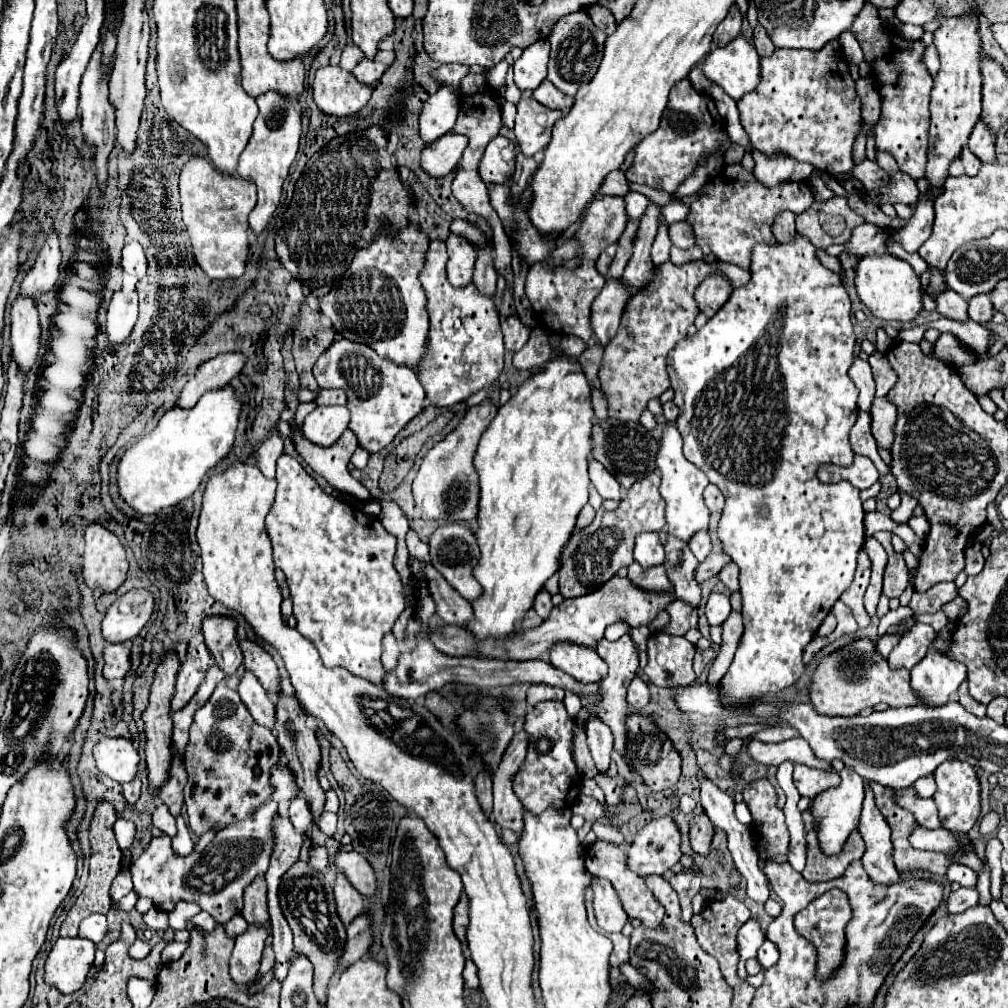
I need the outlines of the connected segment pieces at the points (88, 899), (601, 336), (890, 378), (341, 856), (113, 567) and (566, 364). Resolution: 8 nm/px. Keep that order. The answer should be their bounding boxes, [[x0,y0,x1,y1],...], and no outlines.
[[60,800,122,938],[590,280,628,346],[868,350,898,396],[334,852,376,896],[82,524,128,592],[464,356,592,640]]

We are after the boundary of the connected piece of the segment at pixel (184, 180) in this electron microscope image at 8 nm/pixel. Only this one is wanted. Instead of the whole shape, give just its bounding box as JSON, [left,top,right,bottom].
[180,156,256,278]

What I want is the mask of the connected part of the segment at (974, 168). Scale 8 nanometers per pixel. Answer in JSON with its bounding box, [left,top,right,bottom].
[962,148,982,176]

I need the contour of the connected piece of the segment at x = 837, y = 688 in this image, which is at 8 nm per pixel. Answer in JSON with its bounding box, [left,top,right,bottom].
[810,638,918,717]

